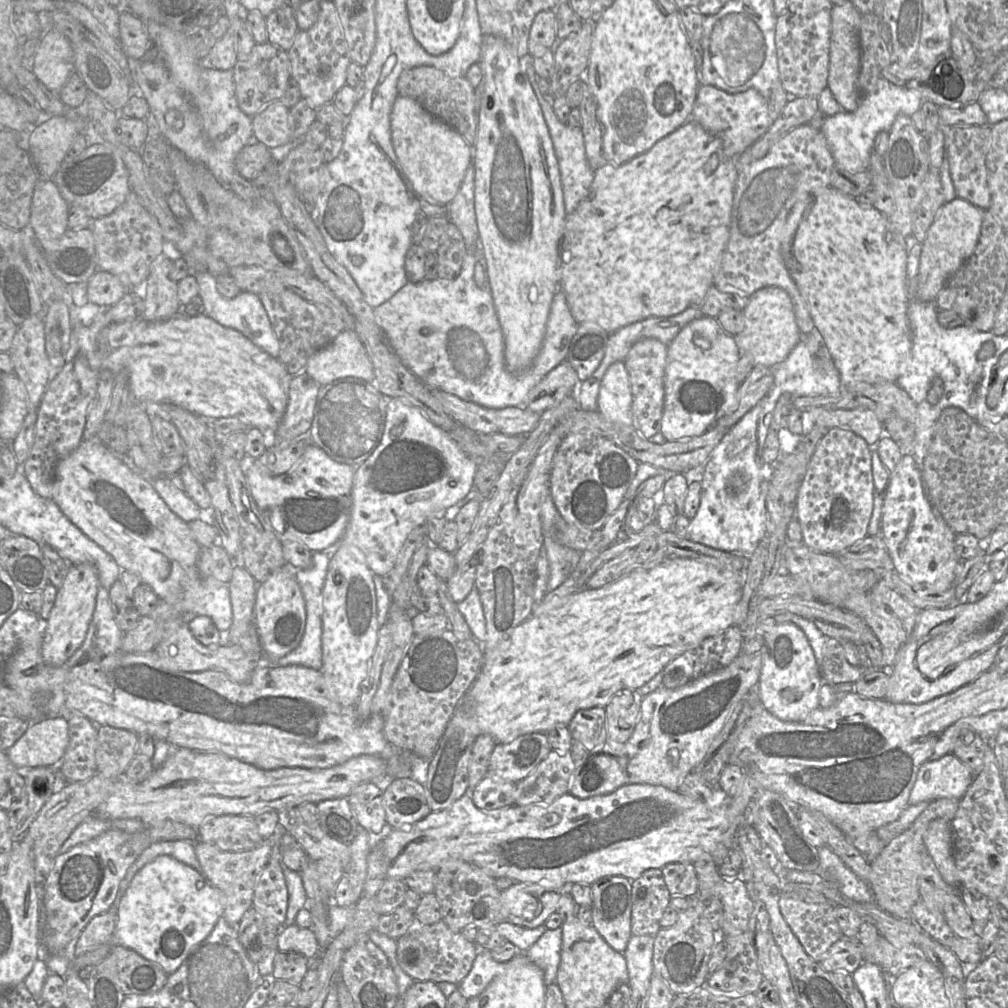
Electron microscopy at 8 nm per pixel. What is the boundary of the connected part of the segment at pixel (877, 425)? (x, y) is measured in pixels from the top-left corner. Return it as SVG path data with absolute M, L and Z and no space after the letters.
M816 408L801 412L801 420L804 436L815 427L827 429L839 427L854 432L872 445L886 435L883 423L869 409L825 410Z

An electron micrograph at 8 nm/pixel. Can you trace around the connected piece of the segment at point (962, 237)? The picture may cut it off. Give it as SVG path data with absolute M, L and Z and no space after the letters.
M956 197L939 209L922 243L917 274L916 297L924 302L935 302L949 278L972 255L977 245L984 210Z

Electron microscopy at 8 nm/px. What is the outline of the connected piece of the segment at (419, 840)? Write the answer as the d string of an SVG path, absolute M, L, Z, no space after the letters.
M647 783L625 784L611 793L580 799L569 793L564 794L548 804L532 804L528 806L509 806L496 810L481 810L473 802L470 795L463 795L450 807L430 812L426 817L412 826L404 829L389 829L378 840L381 841L386 857L387 878L404 880L415 871L435 871L447 861L463 860L482 869L494 879L507 877L515 882L536 883L546 887L562 888L569 887L573 883L591 885L595 881L607 876L623 876L633 881L651 868L663 868L668 863L695 863L704 855L713 855L723 834L729 827L726 815L726 804L723 806L710 806L705 802L695 800L679 791L670 790L661 785Z

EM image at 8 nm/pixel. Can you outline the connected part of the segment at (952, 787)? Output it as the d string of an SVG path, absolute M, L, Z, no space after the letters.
M953 753L923 763L917 773L908 804L942 798L962 799L974 779L972 769Z

